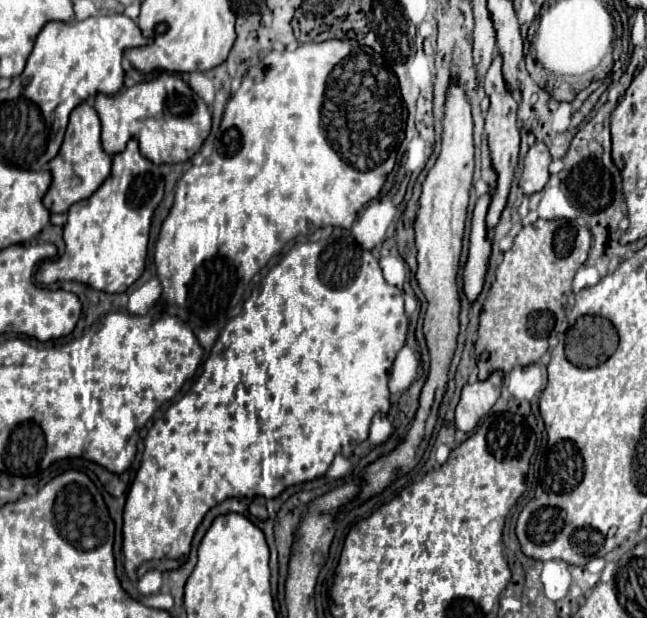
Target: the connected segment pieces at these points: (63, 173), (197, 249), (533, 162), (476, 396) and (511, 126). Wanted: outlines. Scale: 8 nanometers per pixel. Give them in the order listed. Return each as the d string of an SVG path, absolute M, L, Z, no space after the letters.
M83 101L73 109L61 151L49 161L49 167L53 183L43 197L43 205L51 213L67 213L73 203L91 197L99 189L101 181L105 181L105 177L111 173L111 155L101 149L101 123L89 101Z
M327 39L321 43L305 43L299 45L295 51L269 51L267 55L259 57L255 65L249 67L247 75L241 81L241 87L229 97L221 121L221 147L213 149L211 157L203 167L193 165L179 181L175 189L175 201L167 215L167 219L161 225L161 235L155 245L155 265L157 265L157 277L163 285L163 297L169 303L175 303L179 309L187 311L189 325L193 329L205 329L205 327L217 327L221 329L229 317L235 317L239 311L239 301L249 287L255 273L259 273L273 255L277 255L291 239L295 239L299 233L307 235L317 227L333 225L349 229L361 211L365 203L375 199L391 173L397 157L397 147L405 137L405 123L407 123L407 107L401 99L399 83L393 73L385 65L385 59L379 57L371 47L359 45L353 39Z
M537 141L525 155L525 169L519 181L519 187L525 195L533 195L545 187L545 183L549 181L549 163L551 155L547 145Z
M499 371L491 373L487 381L477 381L473 385L465 385L461 391L459 405L455 409L455 425L457 429L469 433L477 427L479 419L489 413L489 409L499 399L503 385L503 375Z
M497 55L493 59L493 65L489 67L487 75L485 75L485 93L491 99L491 107L487 111L485 117L485 133L487 133L487 143L489 143L489 153L491 153L491 167L497 173L497 187L491 193L491 205L485 217L487 223L487 231L493 233L493 229L497 227L503 209L507 207L507 197L509 197L509 189L511 189L511 181L513 181L513 173L517 169L517 157L519 157L519 127L517 127L517 99L509 93L509 89L505 89L505 79L501 77L501 57Z

